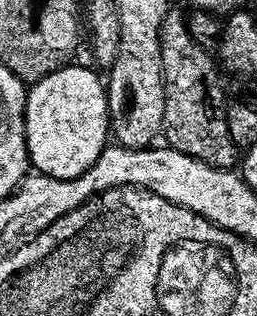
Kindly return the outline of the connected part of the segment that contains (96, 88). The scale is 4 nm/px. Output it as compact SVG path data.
M64 64L58 70L48 70L45 78L38 79L27 91L24 119L30 162L50 178L73 178L86 172L109 141L106 86L101 75L99 78L97 71L92 70Z

